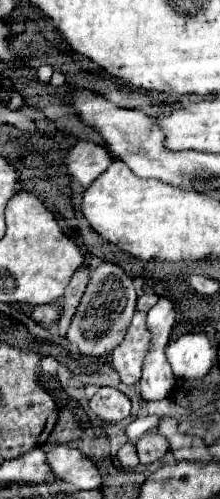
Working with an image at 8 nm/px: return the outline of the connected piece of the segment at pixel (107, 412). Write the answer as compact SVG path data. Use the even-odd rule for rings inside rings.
M99 387L89 401L89 407L107 423L121 423L131 415L131 401L115 387Z

